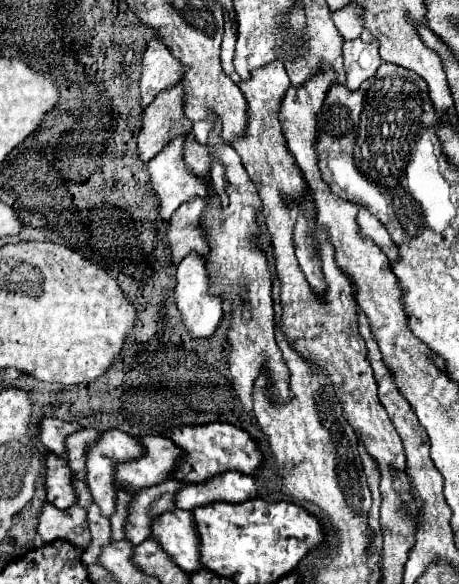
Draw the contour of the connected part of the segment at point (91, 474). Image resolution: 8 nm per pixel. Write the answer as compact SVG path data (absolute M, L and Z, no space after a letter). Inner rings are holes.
M106 430L98 436L96 444L90 444L90 450L86 450L86 482L88 490L92 494L92 500L100 506L102 514L106 518L114 512L114 502L116 502L116 488L114 488L114 470L120 462L126 462L128 458L138 458L142 454L142 446L128 436L122 430Z

